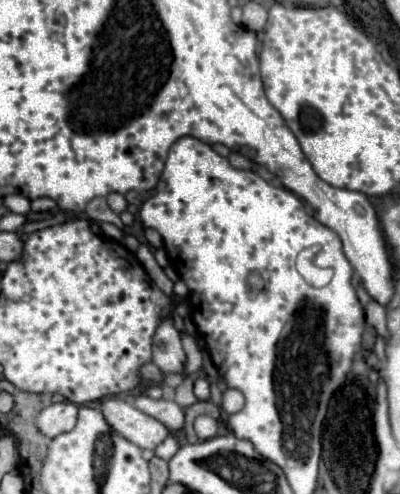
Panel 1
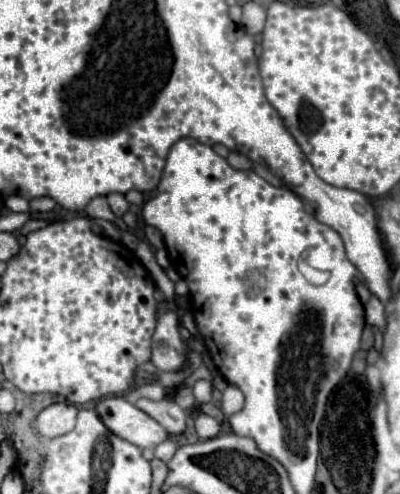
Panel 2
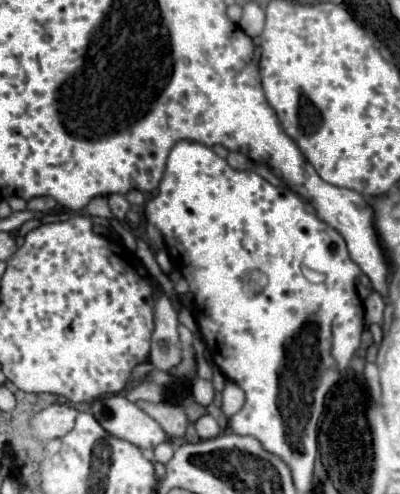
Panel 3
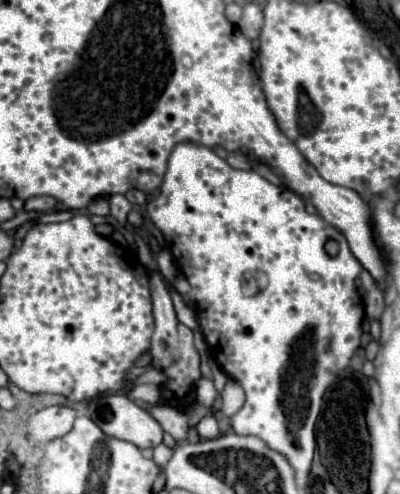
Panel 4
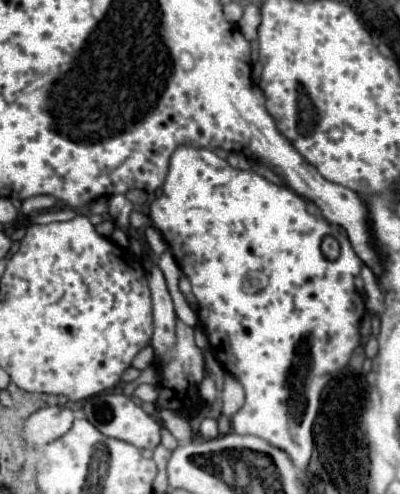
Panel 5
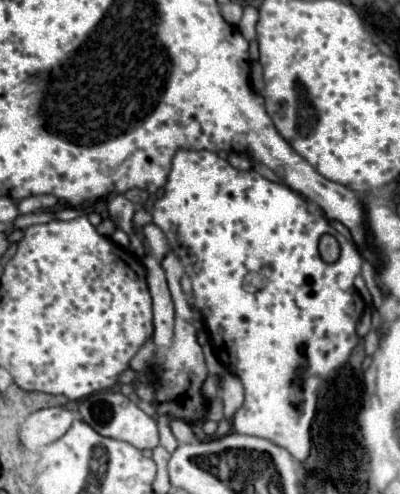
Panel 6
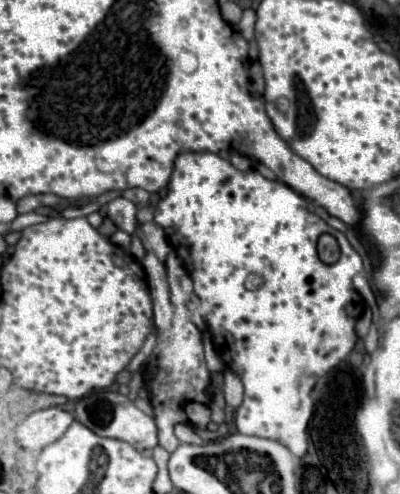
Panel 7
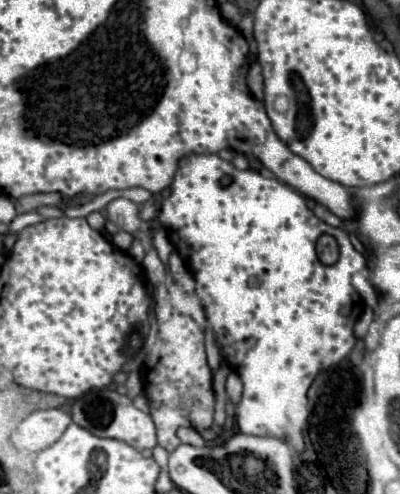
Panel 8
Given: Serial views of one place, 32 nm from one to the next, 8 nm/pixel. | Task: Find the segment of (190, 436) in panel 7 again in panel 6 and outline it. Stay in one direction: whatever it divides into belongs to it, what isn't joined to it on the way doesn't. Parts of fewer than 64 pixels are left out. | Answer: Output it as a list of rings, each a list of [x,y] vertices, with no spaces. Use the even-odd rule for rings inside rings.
[[[172,420],[170,424],[172,424],[172,432],[174,432],[174,436],[176,436],[176,440],[178,440],[180,444],[200,442],[198,436],[192,432],[192,426],[190,426],[188,422],[184,422],[184,420]]]

